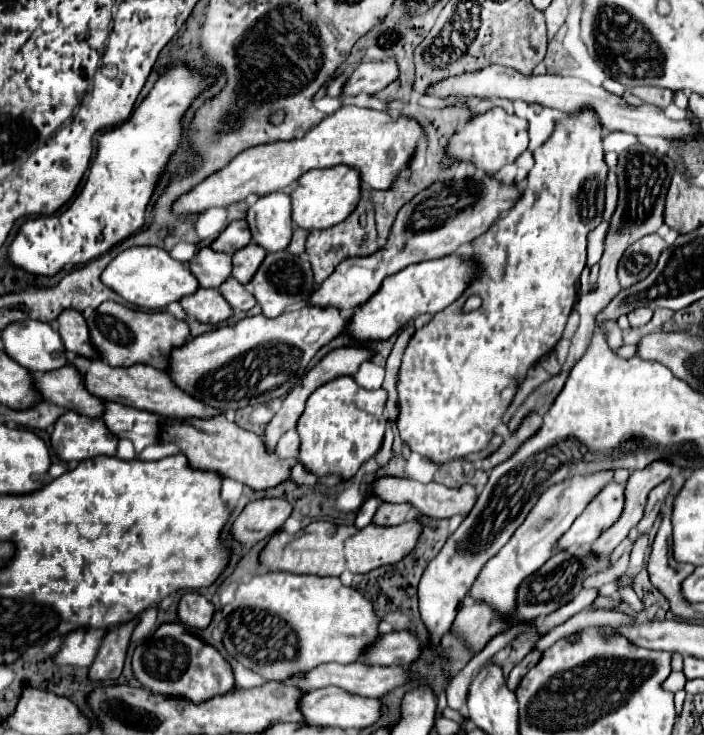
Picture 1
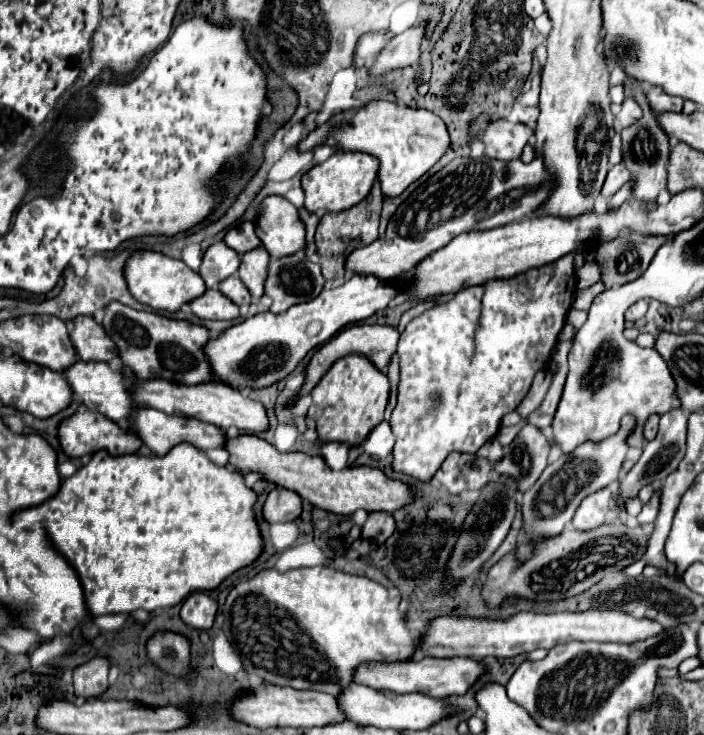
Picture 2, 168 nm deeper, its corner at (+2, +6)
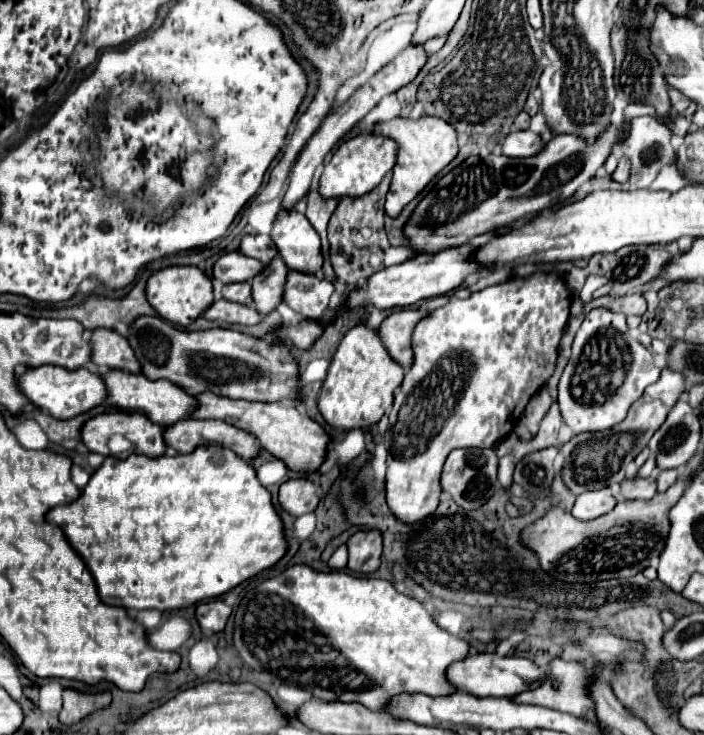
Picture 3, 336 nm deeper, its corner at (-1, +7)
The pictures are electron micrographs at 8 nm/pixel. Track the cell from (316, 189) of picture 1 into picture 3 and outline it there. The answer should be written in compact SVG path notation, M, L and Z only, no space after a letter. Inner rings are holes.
M373 132L357 134L349 140L343 140L333 152L331 160L325 164L319 192L325 198L343 198L343 196L363 196L371 192L387 172L393 170L397 160L397 142L393 138L381 138Z

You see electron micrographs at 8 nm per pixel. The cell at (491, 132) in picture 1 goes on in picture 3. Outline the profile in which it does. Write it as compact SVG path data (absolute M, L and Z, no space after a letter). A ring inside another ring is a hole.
M519 130L519 132L509 134L503 140L501 150L505 156L511 156L511 158L529 158L543 150L543 140L539 134L531 130L523 130L523 132Z

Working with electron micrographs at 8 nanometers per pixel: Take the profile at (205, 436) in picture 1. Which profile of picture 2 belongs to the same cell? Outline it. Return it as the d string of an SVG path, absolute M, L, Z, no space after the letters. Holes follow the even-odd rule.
M238 435L228 437L224 449L230 453L228 465L236 471L258 473L264 481L270 481L278 487L298 493L302 499L310 501L314 507L332 511L338 515L352 515L356 509L370 511L398 511L408 503L416 501L416 495L410 491L410 485L390 479L386 473L374 467L346 467L330 469L324 457L308 457L306 453L278 453L266 439L258 435Z

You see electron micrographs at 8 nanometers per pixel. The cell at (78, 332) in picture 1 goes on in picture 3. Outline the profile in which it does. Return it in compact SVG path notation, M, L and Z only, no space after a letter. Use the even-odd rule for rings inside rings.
M95 330L91 334L91 348L91 360L103 370L125 370L135 374L141 372L141 364L127 338L123 338L115 330Z

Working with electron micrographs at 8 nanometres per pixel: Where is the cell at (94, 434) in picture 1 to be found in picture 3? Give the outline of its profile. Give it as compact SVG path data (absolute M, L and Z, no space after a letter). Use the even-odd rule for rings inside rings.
M113 410L113 412L103 412L103 414L91 418L89 422L85 422L81 438L83 438L83 444L91 452L97 452L97 454L103 454L103 456L111 456L111 450L109 450L107 442L109 442L109 438L113 434L121 434L121 436L125 436L133 444L133 452L145 454L145 456L151 456L151 458L157 458L157 456L163 456L165 450L167 450L167 444L163 440L163 432L165 432L165 426L159 426L159 424L151 422L141 412L131 412L129 414L129 412L121 412L121 410L115 412Z

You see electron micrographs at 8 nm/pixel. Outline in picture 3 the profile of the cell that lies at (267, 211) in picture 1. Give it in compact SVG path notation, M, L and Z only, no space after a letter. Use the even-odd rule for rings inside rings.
M291 210L291 214L277 214L271 238L291 270L303 274L315 274L321 270L323 254L319 234L297 210Z

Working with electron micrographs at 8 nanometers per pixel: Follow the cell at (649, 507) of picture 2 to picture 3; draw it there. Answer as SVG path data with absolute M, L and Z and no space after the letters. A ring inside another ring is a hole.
M679 468L661 470L661 472L657 474L657 490L659 490L659 492L667 490L669 486L673 486L673 484L677 482L677 478L679 478Z

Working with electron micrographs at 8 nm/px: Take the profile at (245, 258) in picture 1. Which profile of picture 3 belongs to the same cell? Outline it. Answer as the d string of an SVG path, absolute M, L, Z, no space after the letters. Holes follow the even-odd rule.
M275 258L275 262L267 266L265 274L253 280L253 300L261 316L271 314L283 302L287 272L289 272L287 264L281 258Z

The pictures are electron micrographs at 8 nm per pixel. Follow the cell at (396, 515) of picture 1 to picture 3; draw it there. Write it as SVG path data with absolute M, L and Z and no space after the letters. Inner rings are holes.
M377 530L357 532L347 540L349 562L347 568L361 574L371 574L381 566L381 550L383 540Z

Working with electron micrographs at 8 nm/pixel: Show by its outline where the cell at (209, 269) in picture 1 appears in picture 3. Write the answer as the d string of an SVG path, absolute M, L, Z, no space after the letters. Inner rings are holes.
M227 252L215 262L213 276L223 280L225 284L227 282L249 282L263 270L265 266L259 260L249 258L241 252Z

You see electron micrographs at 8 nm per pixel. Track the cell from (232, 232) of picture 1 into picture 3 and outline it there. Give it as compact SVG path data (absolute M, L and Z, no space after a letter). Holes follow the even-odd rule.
M247 234L247 236L243 236L241 252L245 256L257 258L263 264L269 264L277 256L277 248L271 242L271 236L265 236L265 234L255 234L255 236Z

